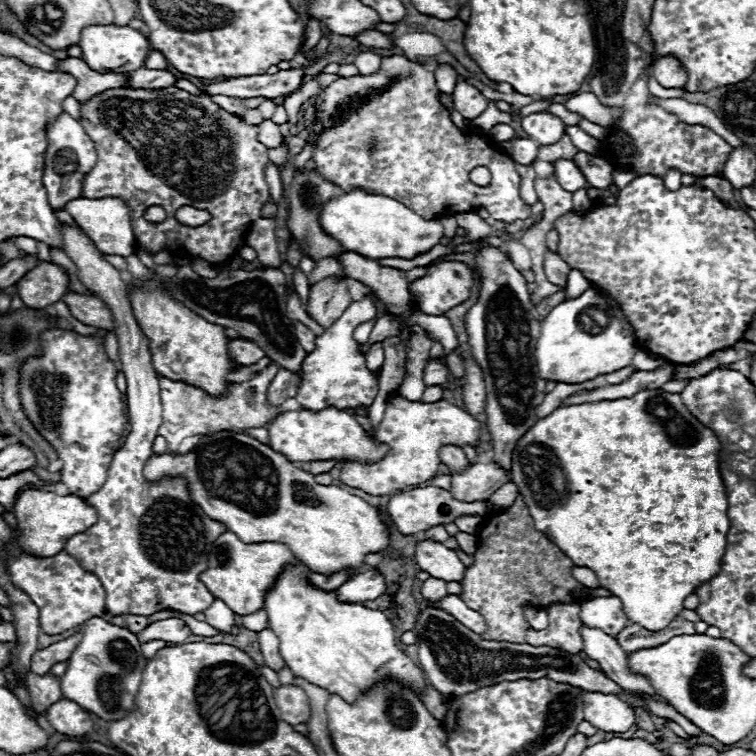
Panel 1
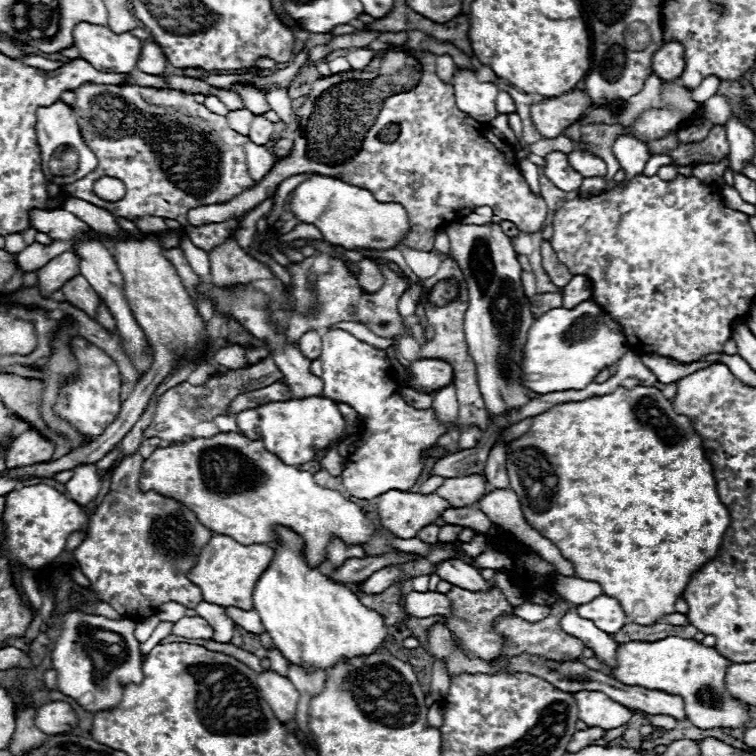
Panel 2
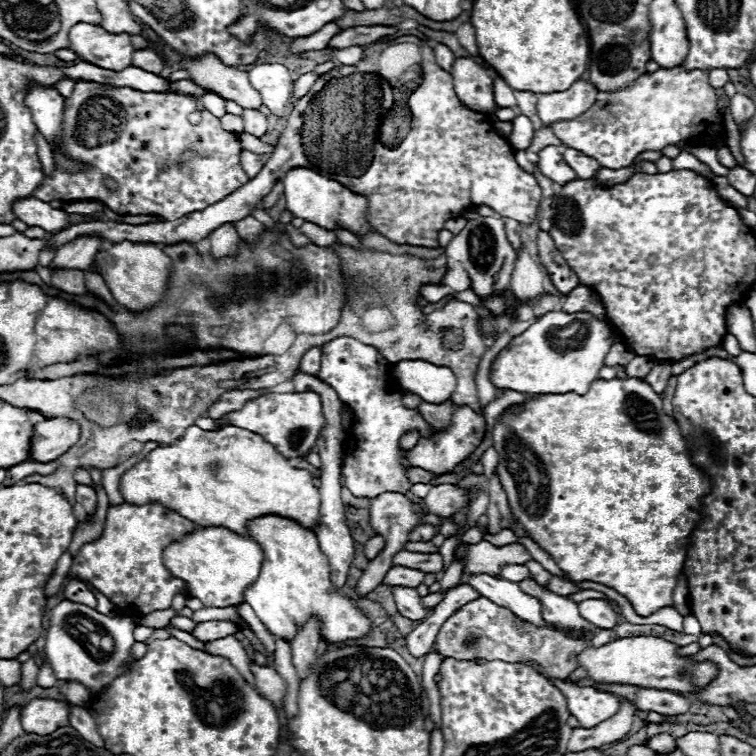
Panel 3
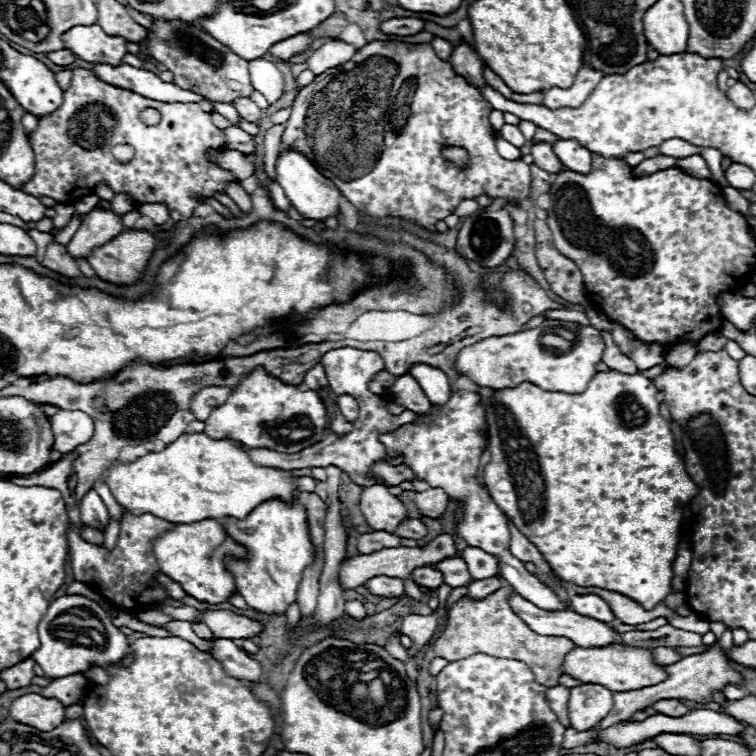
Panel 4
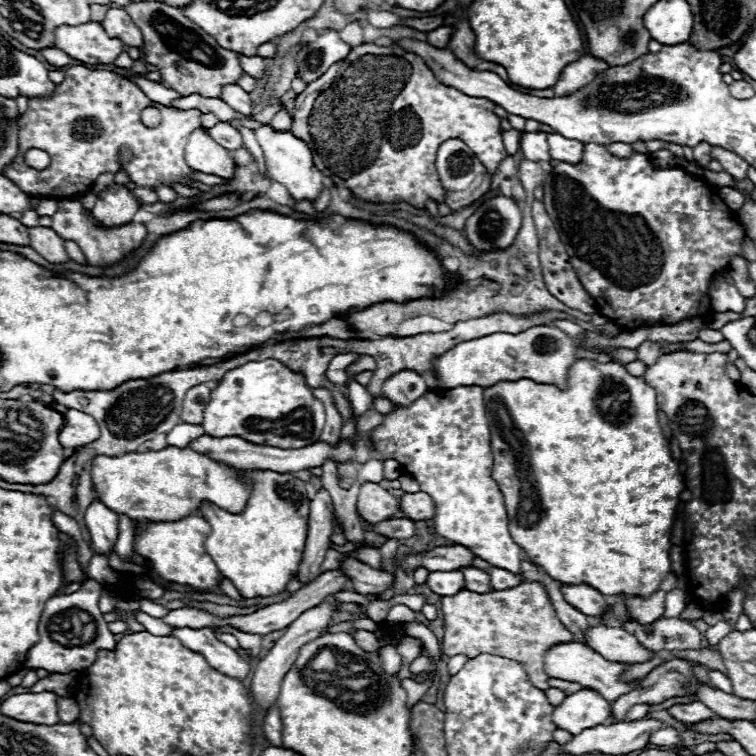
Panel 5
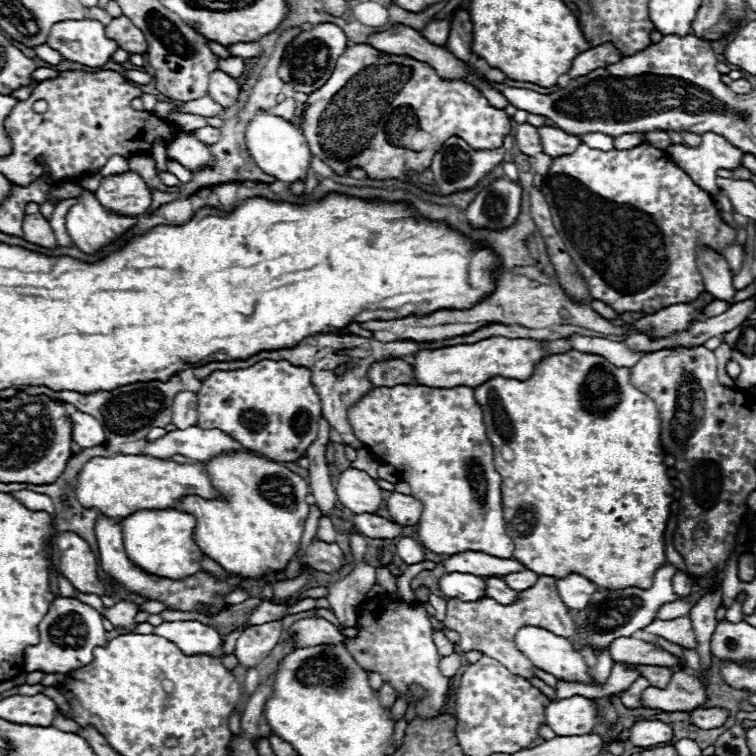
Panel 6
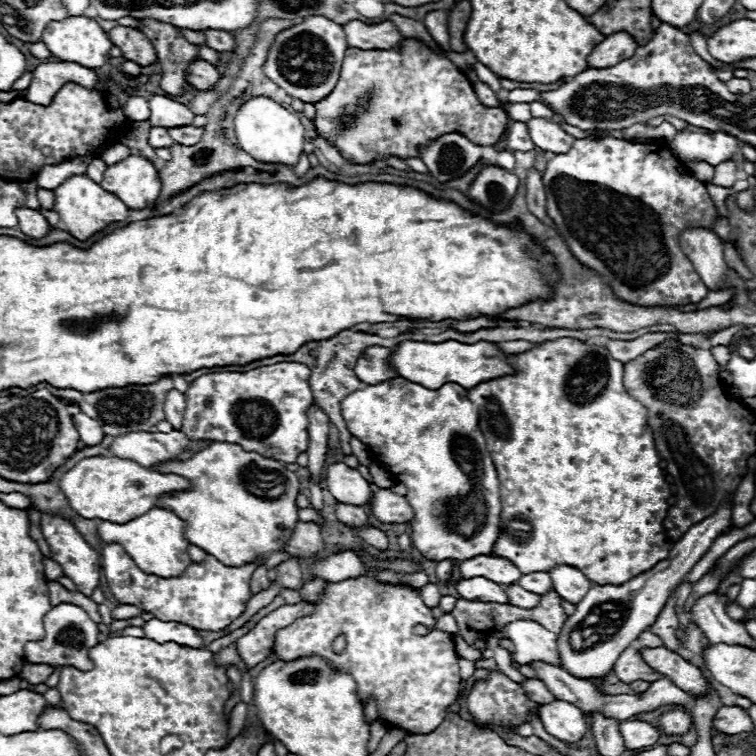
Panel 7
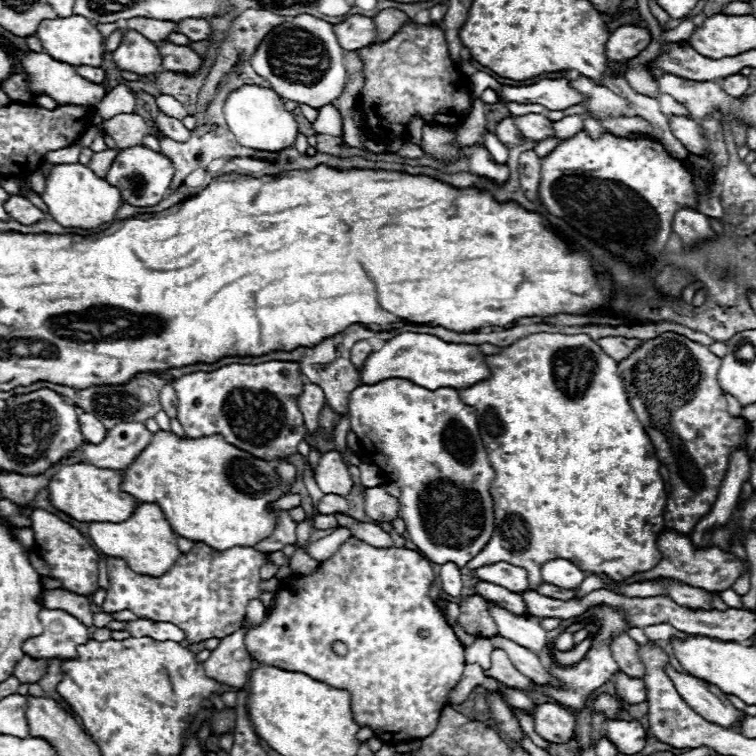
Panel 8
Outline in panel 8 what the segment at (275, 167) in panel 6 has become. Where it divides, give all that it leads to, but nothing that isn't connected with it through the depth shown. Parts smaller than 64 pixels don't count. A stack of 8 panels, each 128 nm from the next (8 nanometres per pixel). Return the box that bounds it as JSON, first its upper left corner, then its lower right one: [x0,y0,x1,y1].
[224,86,300,152]

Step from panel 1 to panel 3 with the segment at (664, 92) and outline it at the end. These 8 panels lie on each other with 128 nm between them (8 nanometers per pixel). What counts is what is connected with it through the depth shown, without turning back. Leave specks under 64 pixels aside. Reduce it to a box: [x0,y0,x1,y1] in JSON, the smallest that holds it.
[708,68,728,90]

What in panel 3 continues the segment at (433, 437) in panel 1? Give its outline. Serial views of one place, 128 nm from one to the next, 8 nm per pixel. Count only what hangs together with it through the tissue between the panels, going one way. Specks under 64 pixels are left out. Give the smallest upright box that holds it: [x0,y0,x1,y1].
[318,336,434,498]

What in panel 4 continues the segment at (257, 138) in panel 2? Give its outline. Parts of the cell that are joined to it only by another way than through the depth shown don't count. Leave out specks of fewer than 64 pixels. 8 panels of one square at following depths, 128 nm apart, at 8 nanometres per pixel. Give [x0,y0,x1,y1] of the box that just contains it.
[234,98,260,124]

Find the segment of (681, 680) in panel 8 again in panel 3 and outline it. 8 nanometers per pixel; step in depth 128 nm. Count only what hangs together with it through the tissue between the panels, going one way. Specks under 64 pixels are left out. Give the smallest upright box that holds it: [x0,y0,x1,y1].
[460,574,550,626]

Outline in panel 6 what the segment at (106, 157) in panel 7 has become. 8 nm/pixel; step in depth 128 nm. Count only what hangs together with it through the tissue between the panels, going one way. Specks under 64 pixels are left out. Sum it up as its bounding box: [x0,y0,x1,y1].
[100,156,128,176]

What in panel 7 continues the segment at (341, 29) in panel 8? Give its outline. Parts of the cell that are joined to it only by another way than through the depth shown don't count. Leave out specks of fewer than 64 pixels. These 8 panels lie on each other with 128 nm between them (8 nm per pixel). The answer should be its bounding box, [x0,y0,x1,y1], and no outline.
[344,20,404,50]

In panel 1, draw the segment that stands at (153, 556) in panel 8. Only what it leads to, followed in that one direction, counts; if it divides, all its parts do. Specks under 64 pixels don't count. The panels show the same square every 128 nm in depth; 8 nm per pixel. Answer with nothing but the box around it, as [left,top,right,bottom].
[198,532,302,614]

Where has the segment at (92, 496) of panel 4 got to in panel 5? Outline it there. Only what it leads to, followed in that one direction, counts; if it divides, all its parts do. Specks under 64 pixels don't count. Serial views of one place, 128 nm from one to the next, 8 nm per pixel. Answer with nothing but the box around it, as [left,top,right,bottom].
[84,500,118,554]

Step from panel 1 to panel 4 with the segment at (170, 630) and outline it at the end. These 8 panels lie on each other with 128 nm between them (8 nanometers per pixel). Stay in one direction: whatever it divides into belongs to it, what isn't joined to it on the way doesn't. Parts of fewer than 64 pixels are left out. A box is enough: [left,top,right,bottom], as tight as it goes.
[200,610,262,640]

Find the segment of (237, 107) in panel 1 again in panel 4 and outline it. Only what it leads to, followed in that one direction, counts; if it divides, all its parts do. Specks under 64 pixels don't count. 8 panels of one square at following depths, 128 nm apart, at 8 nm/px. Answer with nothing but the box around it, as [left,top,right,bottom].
[92,64,238,124]

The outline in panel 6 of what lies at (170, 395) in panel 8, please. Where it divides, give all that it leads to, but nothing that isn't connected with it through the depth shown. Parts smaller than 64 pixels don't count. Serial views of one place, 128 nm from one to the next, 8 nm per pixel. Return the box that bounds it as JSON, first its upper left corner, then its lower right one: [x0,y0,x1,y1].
[172,392,198,428]

